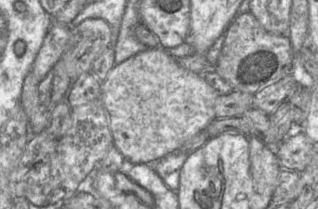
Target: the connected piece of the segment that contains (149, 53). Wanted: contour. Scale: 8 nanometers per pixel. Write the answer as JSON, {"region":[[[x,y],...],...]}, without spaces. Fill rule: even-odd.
{"region":[[[149,47],[119,65],[115,65],[107,75],[107,78],[101,83],[100,99],[108,114],[110,130],[113,137],[113,144],[130,164],[153,164],[163,157],[178,151],[182,145],[197,133],[206,129],[209,123],[215,119],[214,104],[218,92],[207,83],[202,75],[196,74],[182,67],[177,60],[169,54],[166,49],[161,47]]]}

